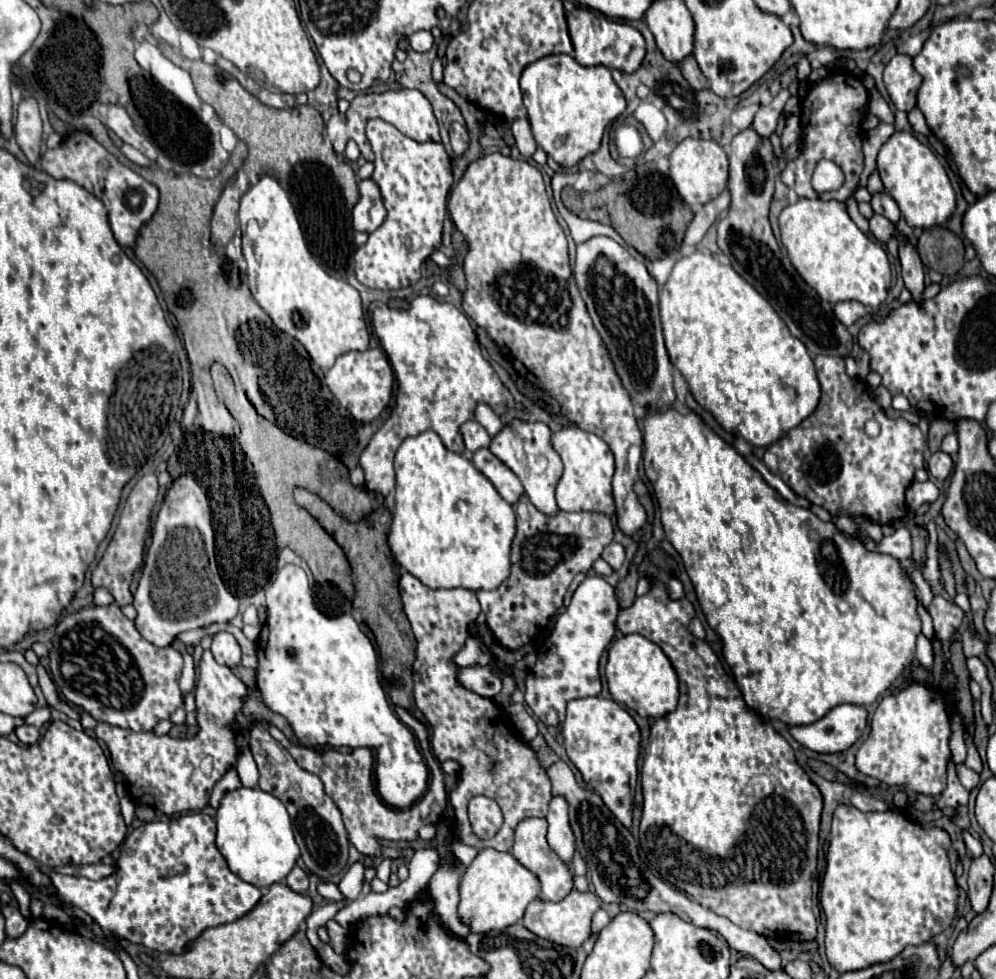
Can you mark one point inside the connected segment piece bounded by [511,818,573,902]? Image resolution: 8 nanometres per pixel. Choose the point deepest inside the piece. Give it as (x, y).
(530, 849)

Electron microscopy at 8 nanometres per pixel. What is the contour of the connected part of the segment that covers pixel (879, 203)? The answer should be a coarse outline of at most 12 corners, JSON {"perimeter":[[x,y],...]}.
{"perimeter":[[885,192],[873,194],[871,206],[875,214],[897,222],[899,206]]}

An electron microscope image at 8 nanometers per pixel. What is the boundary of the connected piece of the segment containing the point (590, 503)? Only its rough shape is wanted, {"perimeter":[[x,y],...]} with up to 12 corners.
{"perimeter":[[575,426],[553,432],[557,504],[615,514],[613,452]]}

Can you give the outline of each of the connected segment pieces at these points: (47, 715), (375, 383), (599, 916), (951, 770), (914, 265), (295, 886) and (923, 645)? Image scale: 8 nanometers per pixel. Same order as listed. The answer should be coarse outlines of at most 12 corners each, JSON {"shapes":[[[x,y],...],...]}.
{"shapes":[[[35,708],[25,722],[41,728],[51,722],[49,708]],[[381,348],[347,352],[325,374],[339,404],[371,422],[391,400]],[[597,910],[593,916],[591,932],[597,934],[609,924],[605,910]],[[955,762],[947,764],[947,786],[934,809],[965,806],[969,792],[955,774]],[[899,244],[905,288],[921,306],[923,264],[913,246]],[[299,866],[285,878],[293,892],[305,894],[309,886],[305,870]],[[921,634],[915,660],[921,668],[933,672],[933,646]]]}

